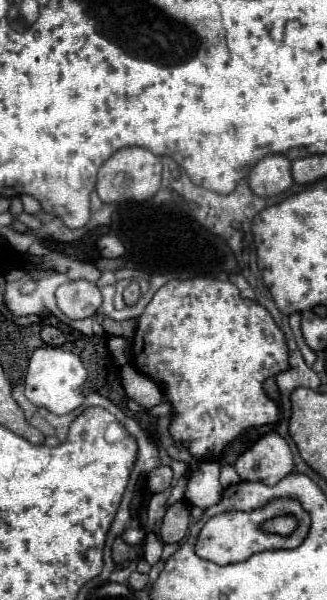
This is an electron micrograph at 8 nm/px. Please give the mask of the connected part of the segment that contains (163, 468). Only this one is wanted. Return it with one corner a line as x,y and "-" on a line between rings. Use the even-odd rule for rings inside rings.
159,465
147,475
147,488
151,493
161,493
171,485
173,471
167,465

